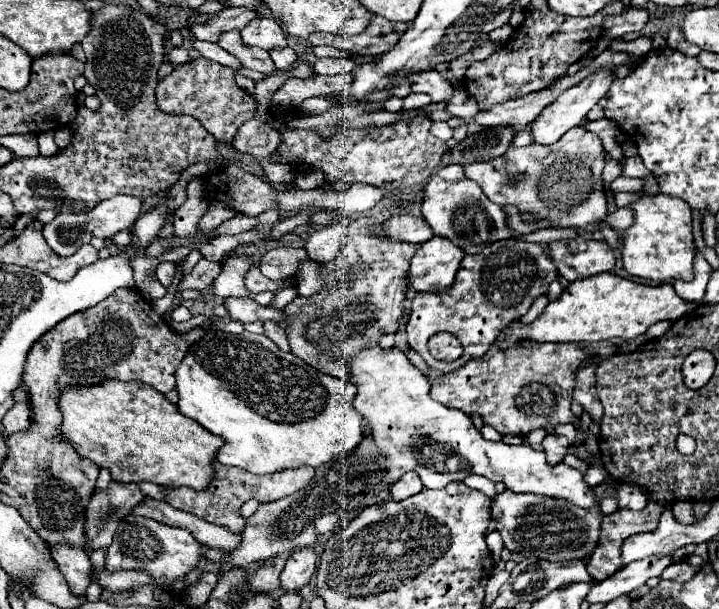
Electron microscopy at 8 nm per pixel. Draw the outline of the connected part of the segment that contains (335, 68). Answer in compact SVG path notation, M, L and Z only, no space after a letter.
M319 58L313 64L317 74L325 74L325 76L337 76L337 74L345 74L345 72L353 72L355 62L351 58Z

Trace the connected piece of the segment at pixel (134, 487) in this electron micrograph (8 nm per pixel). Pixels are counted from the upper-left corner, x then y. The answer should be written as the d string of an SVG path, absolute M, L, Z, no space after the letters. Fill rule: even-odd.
M111 482L105 490L95 490L85 510L87 548L99 550L111 546L119 522L145 500L139 484Z

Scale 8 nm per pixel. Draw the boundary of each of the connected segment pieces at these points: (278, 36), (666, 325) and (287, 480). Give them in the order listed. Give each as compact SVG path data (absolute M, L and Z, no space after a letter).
M255 18L241 30L241 40L247 46L257 46L263 50L283 48L287 46L287 38L283 28L271 18Z
M667 320L657 322L657 324L653 324L653 326L645 332L645 338L647 338L647 340L657 340L657 338L665 336L665 334L669 332L669 328L671 328L671 322L667 322Z
M215 462L215 472L217 472L217 476L207 490L201 490L201 492L191 490L191 488L163 488L163 490L167 492L167 502L171 506L175 506L179 510L185 510L189 514L195 514L197 518L201 518L205 522L227 526L227 528L231 528L231 532L241 532L245 528L247 520L243 520L239 510L247 500L257 498L259 502L273 502L273 500L279 500L283 496L291 496L297 490L305 488L307 482L315 474L315 470L311 466L301 466L301 468L283 470L283 472L275 472L275 474L255 476L247 470L223 466L221 462Z

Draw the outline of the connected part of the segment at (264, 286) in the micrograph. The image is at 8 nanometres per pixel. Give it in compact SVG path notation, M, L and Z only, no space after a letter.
M251 266L251 270L249 270L247 276L245 276L245 284L247 284L247 288L249 288L253 294L257 294L257 292L263 292L263 290L275 292L275 290L279 290L279 288L283 288L283 286L291 286L293 282L291 282L291 278L289 278L289 280L273 282L273 280L265 278L265 276L259 272L257 266Z

